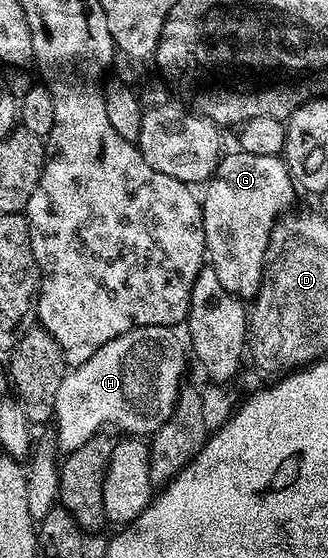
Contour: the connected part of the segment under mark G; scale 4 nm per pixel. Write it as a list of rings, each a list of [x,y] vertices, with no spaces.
[[[240,151],[226,152],[217,164],[217,172],[204,186],[205,197],[200,198],[205,232],[205,252],[208,264],[219,275],[219,283],[242,299],[256,297],[265,266],[265,247],[271,239],[273,224],[290,208],[289,196],[295,190],[295,182],[289,169],[280,156],[251,155]]]

